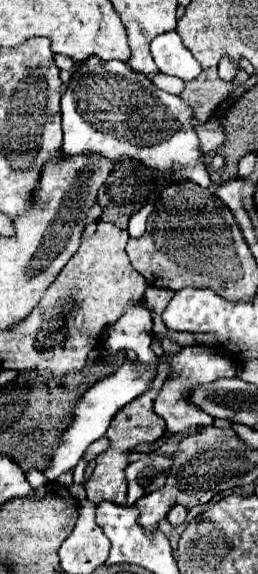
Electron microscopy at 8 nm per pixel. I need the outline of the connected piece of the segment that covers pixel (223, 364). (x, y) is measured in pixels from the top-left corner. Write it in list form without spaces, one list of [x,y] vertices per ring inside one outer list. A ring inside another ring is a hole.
[[[188,346],[184,348],[180,354],[174,354],[174,356],[168,356],[170,360],[170,376],[168,380],[164,382],[156,402],[154,402],[154,410],[156,414],[160,414],[164,420],[166,420],[166,432],[184,432],[188,428],[194,428],[194,426],[210,426],[214,420],[202,412],[200,408],[192,406],[188,400],[186,400],[186,394],[198,386],[198,384],[204,384],[204,382],[212,382],[216,378],[230,378],[230,376],[236,376],[236,366],[234,362],[220,354],[216,348],[202,348],[202,346]]]

